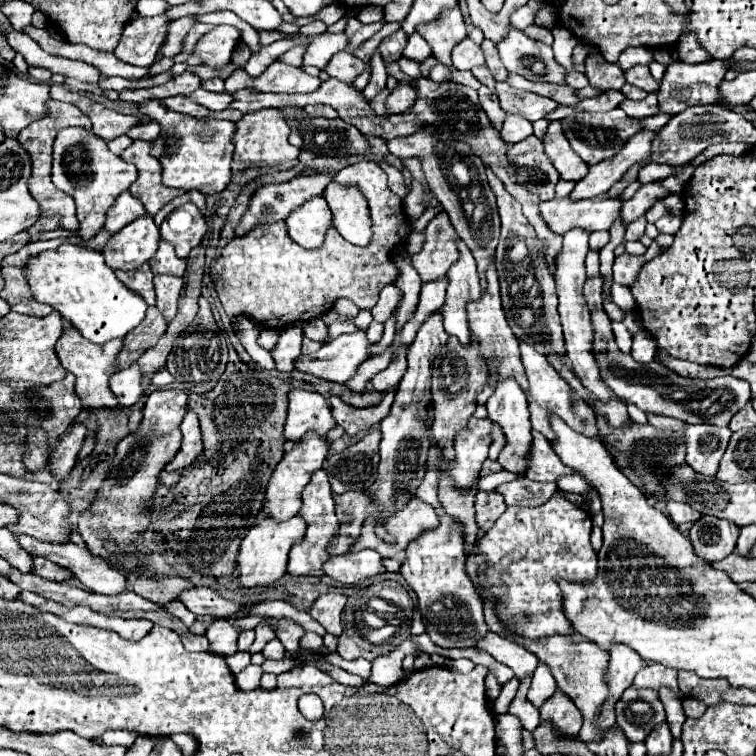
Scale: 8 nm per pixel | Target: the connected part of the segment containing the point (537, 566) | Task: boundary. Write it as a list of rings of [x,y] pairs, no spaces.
[[[555,493],[547,503],[539,507],[507,507],[507,511],[497,519],[491,531],[483,535],[477,543],[489,543],[489,555],[477,551],[477,555],[467,559],[467,573],[471,581],[481,581],[489,593],[495,593],[497,615],[501,621],[513,627],[513,633],[521,633],[527,639],[541,639],[553,633],[575,637],[569,621],[561,611],[561,589],[557,589],[557,579],[567,581],[591,581],[597,575],[597,553],[591,547],[591,517],[581,507],[567,501],[563,495]]]

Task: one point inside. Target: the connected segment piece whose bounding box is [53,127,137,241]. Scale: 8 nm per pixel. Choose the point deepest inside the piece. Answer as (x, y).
(83, 167)

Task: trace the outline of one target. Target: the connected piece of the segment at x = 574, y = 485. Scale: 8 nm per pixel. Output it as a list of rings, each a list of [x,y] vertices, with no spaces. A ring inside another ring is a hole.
[[[573,473],[573,475],[565,475],[557,481],[557,487],[561,491],[569,491],[569,493],[579,493],[579,495],[585,495],[587,493],[587,483],[585,479],[579,475],[579,473]]]

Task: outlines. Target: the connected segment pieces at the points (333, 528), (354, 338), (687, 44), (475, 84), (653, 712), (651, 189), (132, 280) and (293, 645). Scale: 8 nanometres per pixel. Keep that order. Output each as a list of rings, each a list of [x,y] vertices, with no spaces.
[[[323,469],[315,471],[311,481],[307,483],[307,487],[303,489],[303,507],[299,511],[299,515],[305,519],[307,523],[307,531],[305,537],[293,545],[291,553],[289,553],[289,565],[287,565],[287,573],[289,575],[311,575],[311,577],[323,577],[323,563],[329,559],[327,553],[327,545],[331,543],[331,539],[337,533],[337,517],[335,517],[335,503],[333,503],[333,493],[331,493],[331,485],[327,481],[327,473]]]
[[[355,331],[351,335],[341,335],[327,345],[323,345],[317,353],[301,355],[295,359],[295,369],[301,373],[315,375],[325,381],[343,383],[357,367],[369,357],[369,341],[363,331]]]
[[[685,29],[683,35],[679,37],[677,51],[679,51],[681,61],[685,61],[685,63],[701,63],[701,61],[709,61],[711,59],[711,55],[701,47],[699,39],[695,37],[695,33],[689,31],[689,29]]]
[[[449,67],[449,69],[451,69],[451,77],[449,77],[449,81],[467,85],[467,87],[471,87],[471,89],[479,89],[479,87],[481,87],[481,83],[473,77],[471,71],[457,71],[455,67]]]
[[[629,687],[615,705],[617,725],[629,741],[643,741],[653,727],[665,721],[665,709],[659,693],[653,689]]]
[[[647,183],[647,185],[641,185],[639,191],[629,199],[625,201],[623,205],[623,211],[621,211],[621,219],[625,223],[631,223],[635,219],[639,219],[641,215],[645,215],[657,201],[661,201],[663,197],[671,195],[669,189],[665,189],[663,185],[657,185],[657,183]]]
[[[141,265],[135,271],[117,271],[117,279],[125,283],[127,289],[133,289],[137,295],[145,299],[147,305],[155,305],[155,291],[153,291],[153,273],[149,265]]]
[[[291,619],[277,620],[276,636],[280,641],[283,641],[285,649],[293,653],[293,658],[296,660],[301,657],[297,655],[297,649],[299,648],[299,640],[305,633],[306,631]]]

